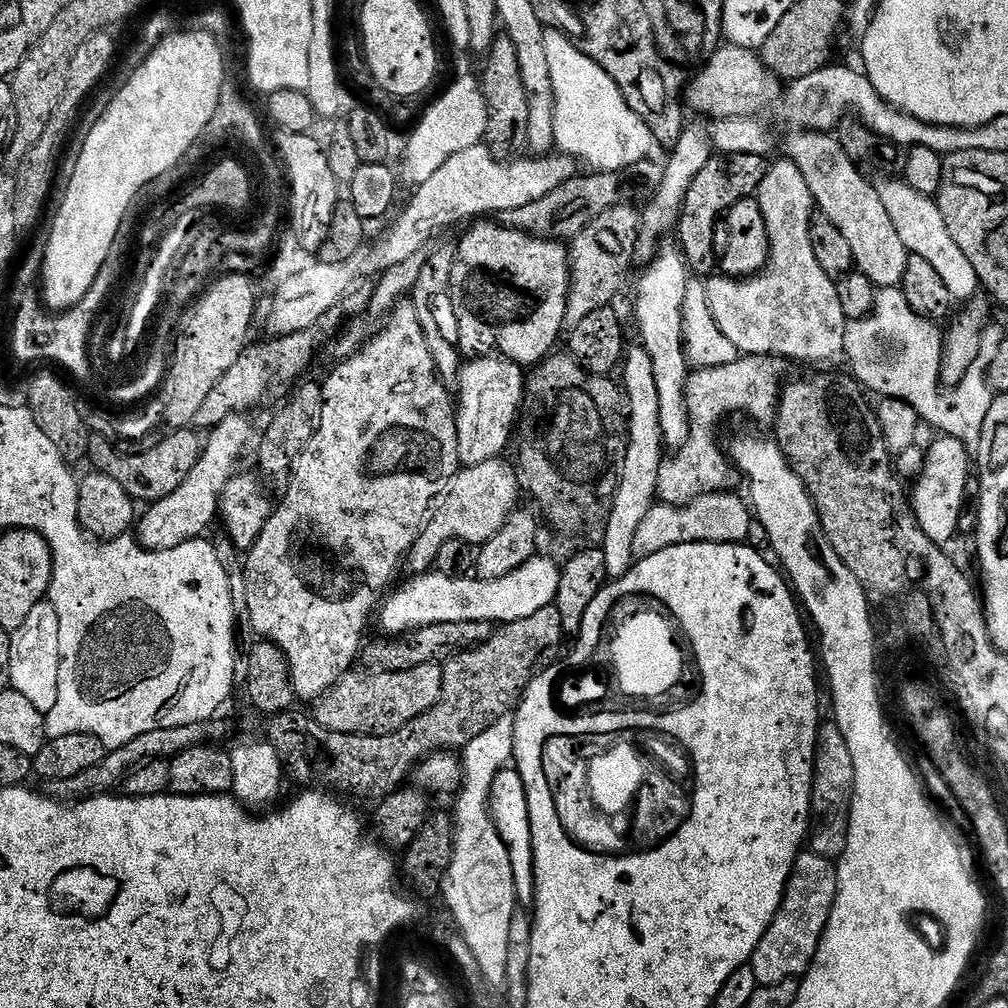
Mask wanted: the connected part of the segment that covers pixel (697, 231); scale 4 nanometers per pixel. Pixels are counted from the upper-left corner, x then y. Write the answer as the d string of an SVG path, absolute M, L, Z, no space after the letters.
M713 154L710 162L706 162L706 166L702 166L698 178L694 178L690 190L686 190L686 198L680 207L680 220L674 229L674 236L680 239L679 251L682 253L688 265L688 271L693 277L708 278L717 271L716 223L719 220L721 223L722 217L730 210L730 206L734 206L734 202L742 202L742 198L756 196L759 193L762 178L766 178L769 167L769 161L765 157L754 154Z

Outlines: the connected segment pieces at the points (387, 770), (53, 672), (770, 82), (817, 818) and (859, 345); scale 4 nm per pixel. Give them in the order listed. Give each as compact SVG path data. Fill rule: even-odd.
M556 607L543 608L530 614L530 618L499 625L488 641L469 648L468 651L457 652L443 665L444 681L440 701L429 712L414 718L397 732L388 736L338 734L338 730L326 730L326 726L322 726L311 715L303 716L302 713L296 712L297 710L289 710L267 721L266 739L274 746L274 750L278 750L285 773L291 779L293 776L298 783L304 784L300 786L327 786L341 793L353 792L356 796L373 796L373 801L379 802L391 792L397 792L407 781L404 779L407 776L409 779L415 773L416 765L433 752L463 750L470 742L474 742L474 738L478 738L478 734L482 734L482 730L490 730L490 726L494 726L498 718L512 716L514 709L524 699L524 691L528 689L530 682L540 675L545 665L555 657L552 655L559 650L560 643L565 643L565 640L562 618Z
M50 602L34 606L26 622L11 633L10 670L8 679L11 687L18 690L39 712L47 713L54 710L54 702L58 702L58 670L60 669L60 623L58 610Z
M725 43L717 48L703 61L699 71L688 81L686 104L694 111L708 114L716 120L731 116L756 116L775 100L777 103L782 96L781 81L764 66L761 57L755 51L738 45Z
M835 722L821 723L816 733L816 761L812 775L810 850L814 854L836 862L846 850L853 790L854 758L850 758L850 746L846 746L846 738L842 738L842 730Z
M903 287L882 288L876 293L876 301L872 303L872 310L865 320L853 320L848 323L844 331L843 355L848 356L848 364L851 375L860 384L861 388L869 393L877 392L877 397L890 400L904 400L909 404L921 420L926 421L937 433L958 438L962 446L968 448L969 453L976 454L980 451L982 442L982 430L986 426L986 414L990 414L990 406L994 399L992 384L988 381L988 371L994 362L994 354L1002 346L1006 339L1006 332L995 326L985 328L980 339L980 353L970 370L966 370L966 376L956 388L945 389L940 383L940 367L942 366L942 354L944 353L945 333L940 332L939 323L922 318L910 310L910 302L906 302L906 294Z

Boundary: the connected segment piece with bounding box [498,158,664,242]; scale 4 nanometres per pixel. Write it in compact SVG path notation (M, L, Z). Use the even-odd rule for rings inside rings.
M649 158L639 160L637 164L627 168L626 176L624 172L589 171L588 176L577 174L571 176L566 182L562 182L562 186L550 190L550 194L538 198L538 202L530 202L530 206L518 206L518 210L499 213L498 220L507 228L517 228L530 236L541 236L544 240L570 242L575 236L582 234L582 230L586 230L586 226L590 226L590 222L598 218L598 214L606 214L606 210L610 210L625 199L624 178L628 176L629 182L634 187L640 188L641 201L647 202L652 199L658 186L662 186L663 173L664 164L656 161L656 158Z

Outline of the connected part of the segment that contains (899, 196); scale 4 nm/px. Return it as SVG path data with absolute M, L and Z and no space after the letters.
M884 178L879 181L882 206L886 206L886 214L890 214L890 222L894 222L894 230L898 230L898 238L902 238L902 246L911 255L922 258L934 266L934 271L942 277L946 290L950 290L953 301L967 302L977 295L981 287L974 266L970 266L970 258L958 250L958 242L950 238L950 230L946 230L946 222L942 222L940 207L930 196L918 194L911 186L900 178Z

